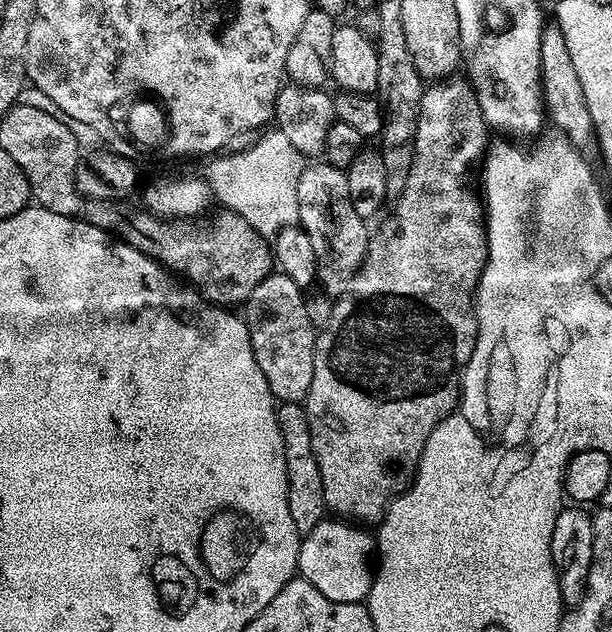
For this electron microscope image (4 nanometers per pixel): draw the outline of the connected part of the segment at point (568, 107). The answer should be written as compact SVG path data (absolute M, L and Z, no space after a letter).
M556 23L546 24L541 30L539 39L539 63L541 64L541 91L543 105L547 117L553 120L557 129L562 129L564 140L577 147L585 147L595 137L591 111L587 107L587 99L583 95L583 85L579 83L579 75L575 72L575 63L571 63L571 51L567 51L567 39L563 39L563 31Z

